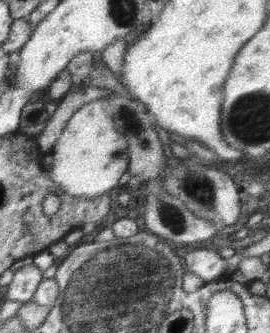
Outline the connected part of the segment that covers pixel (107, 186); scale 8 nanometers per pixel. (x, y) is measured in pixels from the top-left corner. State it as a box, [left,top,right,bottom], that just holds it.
[48,99,129,198]

